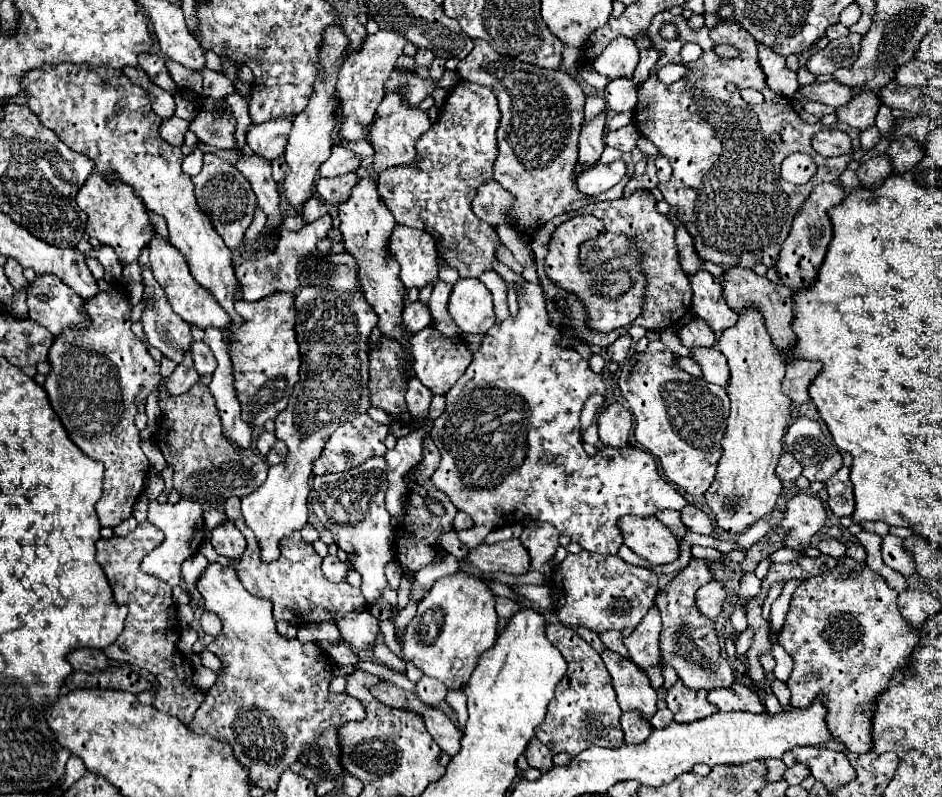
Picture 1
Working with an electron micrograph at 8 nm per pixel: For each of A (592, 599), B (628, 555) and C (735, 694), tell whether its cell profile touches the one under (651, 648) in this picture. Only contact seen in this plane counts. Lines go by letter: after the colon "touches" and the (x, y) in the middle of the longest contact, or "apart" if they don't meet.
A: touches (644, 616)
B: apart
C: apart

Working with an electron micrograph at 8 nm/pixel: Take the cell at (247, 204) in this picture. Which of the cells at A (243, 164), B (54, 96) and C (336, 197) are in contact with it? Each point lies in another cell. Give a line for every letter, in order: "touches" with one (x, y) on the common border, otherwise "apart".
A: touches (248, 181)
B: touches (207, 217)
C: apart

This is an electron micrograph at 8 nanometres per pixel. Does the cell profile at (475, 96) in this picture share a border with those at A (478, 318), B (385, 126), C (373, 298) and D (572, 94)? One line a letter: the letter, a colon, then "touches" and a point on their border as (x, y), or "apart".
A: touches (468, 277)
B: touches (407, 165)
C: touches (384, 202)
D: touches (499, 119)

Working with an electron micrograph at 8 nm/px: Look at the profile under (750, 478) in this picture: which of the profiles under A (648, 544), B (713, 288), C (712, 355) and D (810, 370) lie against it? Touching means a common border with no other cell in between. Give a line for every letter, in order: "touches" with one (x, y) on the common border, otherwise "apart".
A: apart
B: touches (730, 326)
C: touches (726, 363)
D: touches (781, 385)

